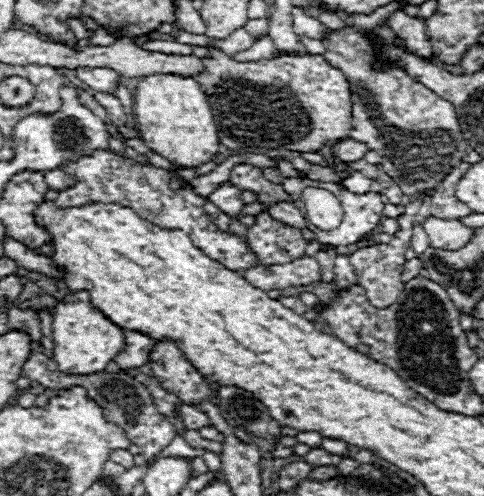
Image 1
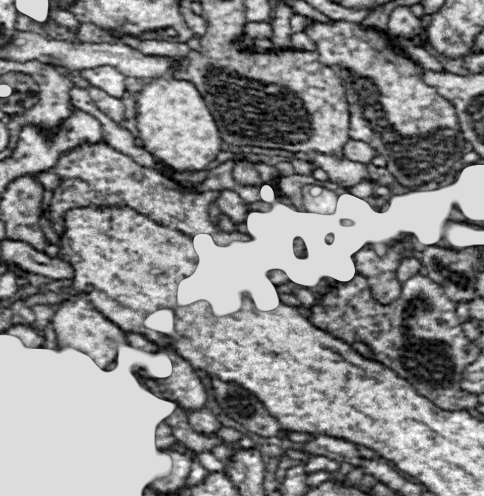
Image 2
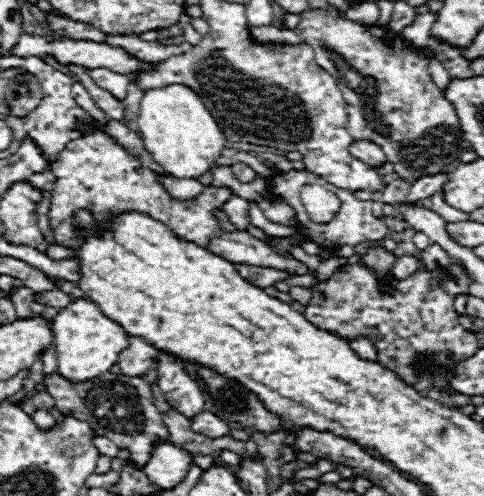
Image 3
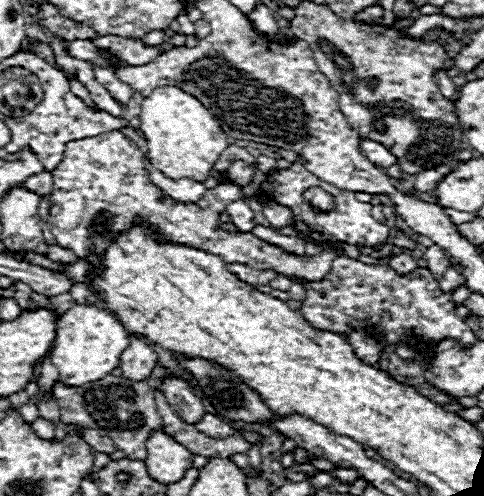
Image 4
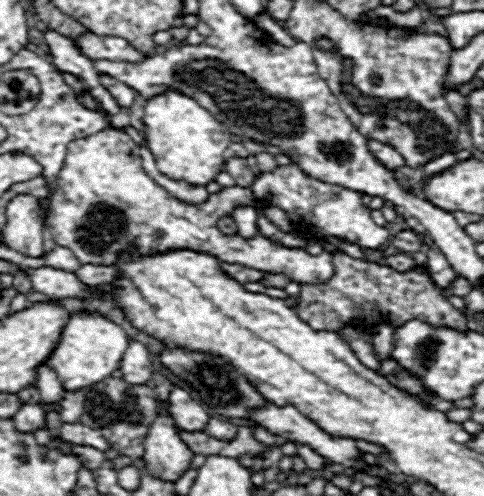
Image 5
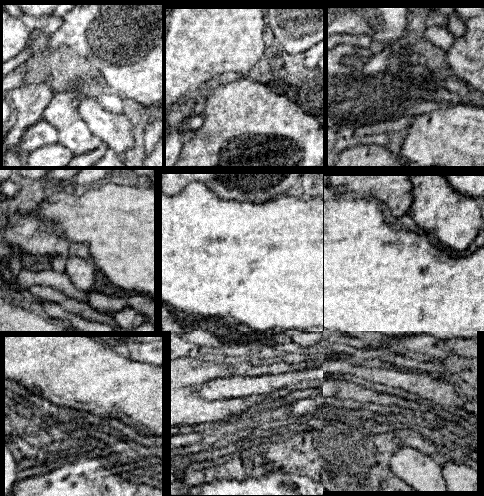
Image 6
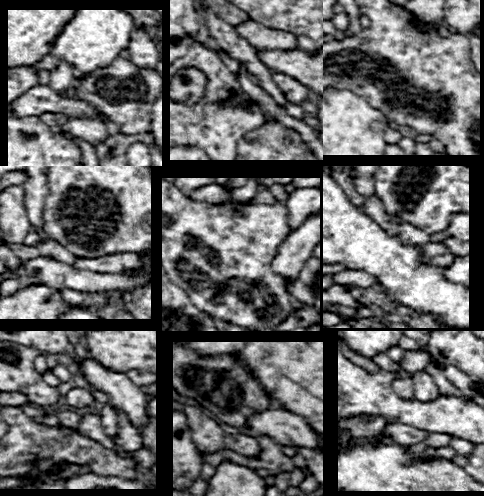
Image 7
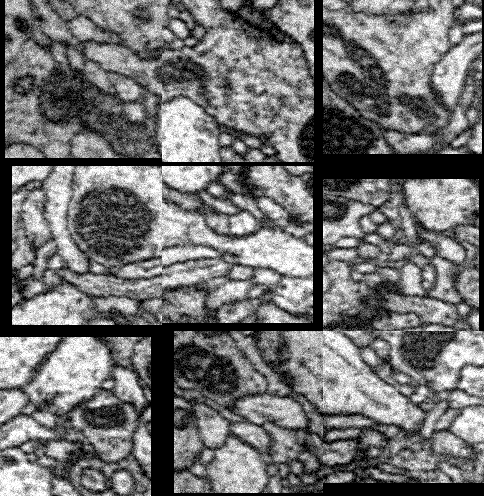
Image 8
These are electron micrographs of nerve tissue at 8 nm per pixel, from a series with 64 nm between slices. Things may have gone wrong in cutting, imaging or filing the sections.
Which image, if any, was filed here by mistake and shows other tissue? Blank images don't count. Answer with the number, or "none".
6

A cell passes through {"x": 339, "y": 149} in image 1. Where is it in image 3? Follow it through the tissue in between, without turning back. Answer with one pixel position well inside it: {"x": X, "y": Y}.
{"x": 366, "y": 151}

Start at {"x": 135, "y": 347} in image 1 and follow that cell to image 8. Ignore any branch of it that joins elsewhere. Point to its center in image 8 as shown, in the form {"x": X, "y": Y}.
{"x": 127, "y": 387}

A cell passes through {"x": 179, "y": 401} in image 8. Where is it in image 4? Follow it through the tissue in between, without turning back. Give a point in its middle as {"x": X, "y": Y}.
{"x": 167, "y": 462}

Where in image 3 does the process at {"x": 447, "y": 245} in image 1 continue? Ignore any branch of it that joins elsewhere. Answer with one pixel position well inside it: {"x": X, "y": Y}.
{"x": 470, "y": 234}

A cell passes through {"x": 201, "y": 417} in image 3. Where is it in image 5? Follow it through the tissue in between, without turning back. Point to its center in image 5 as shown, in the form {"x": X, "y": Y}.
{"x": 215, "y": 429}

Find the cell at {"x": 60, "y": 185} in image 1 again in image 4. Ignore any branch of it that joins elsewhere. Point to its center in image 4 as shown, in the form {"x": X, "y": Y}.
{"x": 43, "y": 183}

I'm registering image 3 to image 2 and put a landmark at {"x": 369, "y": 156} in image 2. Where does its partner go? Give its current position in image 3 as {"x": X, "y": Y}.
{"x": 369, "y": 156}

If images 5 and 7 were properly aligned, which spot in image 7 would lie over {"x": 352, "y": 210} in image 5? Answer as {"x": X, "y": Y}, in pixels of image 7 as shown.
{"x": 24, "y": 367}

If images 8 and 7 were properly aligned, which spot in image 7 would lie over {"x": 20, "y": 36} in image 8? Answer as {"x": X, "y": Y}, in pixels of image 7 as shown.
{"x": 186, "y": 38}

